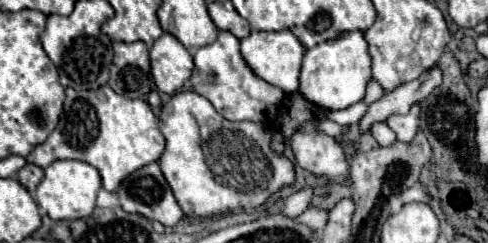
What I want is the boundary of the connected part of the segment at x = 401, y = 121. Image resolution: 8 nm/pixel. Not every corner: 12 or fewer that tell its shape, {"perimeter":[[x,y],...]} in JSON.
{"perimeter":[[419,105],[393,115],[387,125],[397,141],[409,143],[419,127]]}

